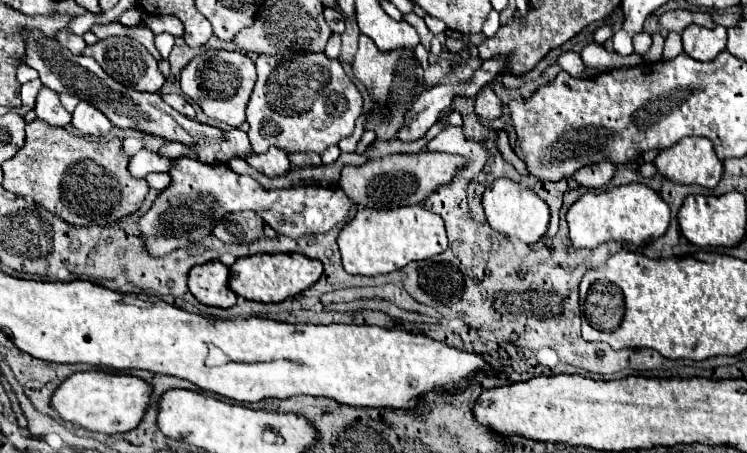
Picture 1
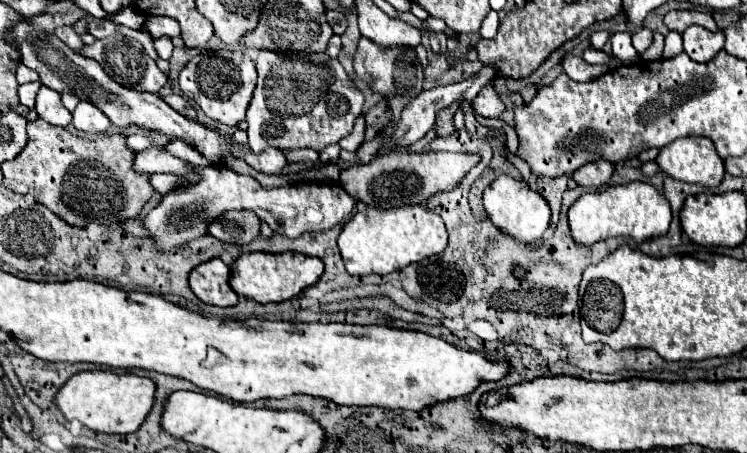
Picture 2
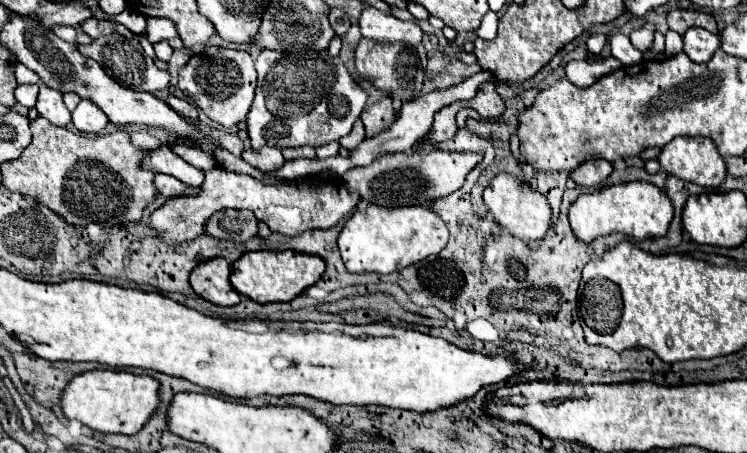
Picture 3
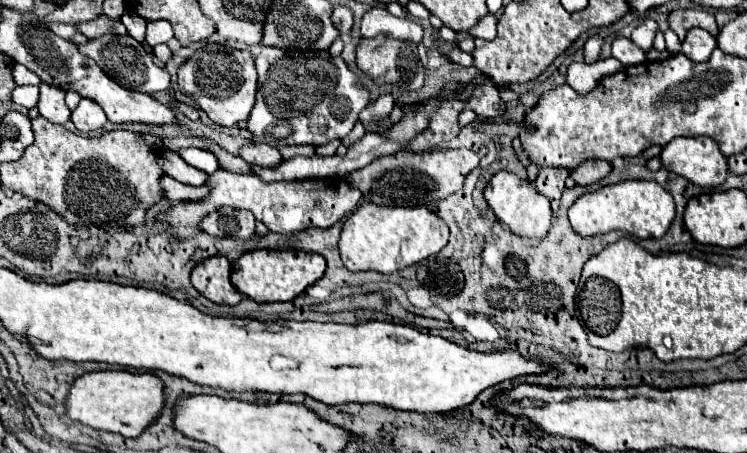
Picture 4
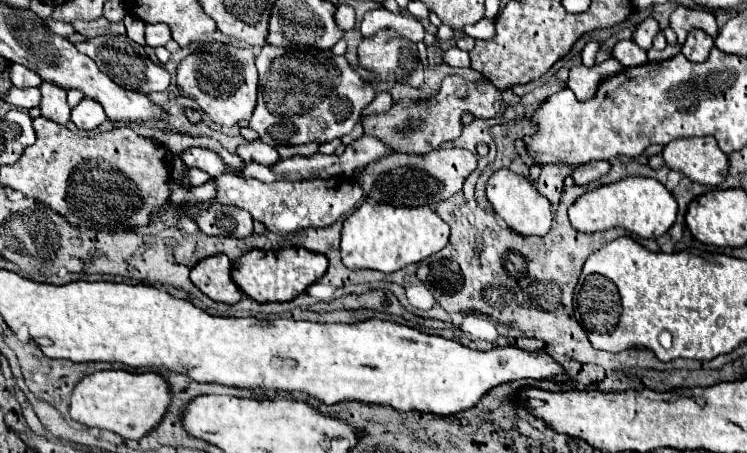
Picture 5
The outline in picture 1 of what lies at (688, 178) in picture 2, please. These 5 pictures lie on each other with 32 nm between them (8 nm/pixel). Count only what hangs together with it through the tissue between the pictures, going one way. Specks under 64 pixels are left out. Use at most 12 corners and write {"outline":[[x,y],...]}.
{"outline":[[684,138],[654,164],[666,178],[714,188],[722,162],[708,138]]}

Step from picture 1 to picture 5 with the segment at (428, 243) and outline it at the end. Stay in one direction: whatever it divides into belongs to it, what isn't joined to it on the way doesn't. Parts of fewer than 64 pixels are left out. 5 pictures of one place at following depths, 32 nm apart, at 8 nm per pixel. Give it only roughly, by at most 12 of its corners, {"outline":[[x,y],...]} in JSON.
{"outline":[[364,202],[342,226],[348,268],[396,272],[448,244],[428,206]]}

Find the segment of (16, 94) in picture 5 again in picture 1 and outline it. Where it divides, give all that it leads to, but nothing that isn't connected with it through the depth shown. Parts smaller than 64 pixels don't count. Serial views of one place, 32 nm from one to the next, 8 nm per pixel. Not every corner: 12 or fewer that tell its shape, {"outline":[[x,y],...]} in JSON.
{"outline":[[40,79],[26,82],[20,88],[22,104],[34,108]]}

